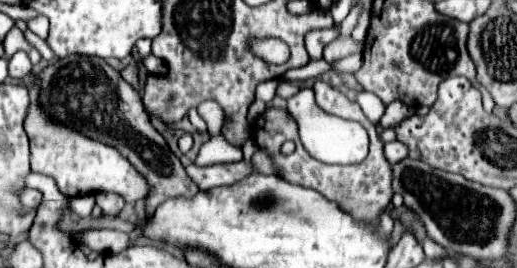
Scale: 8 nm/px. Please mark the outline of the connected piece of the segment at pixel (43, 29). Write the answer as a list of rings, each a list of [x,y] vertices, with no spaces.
[[[45,17],[31,19],[31,21],[27,23],[27,27],[29,27],[35,35],[39,35],[39,37],[43,37],[43,39],[47,39],[47,35],[49,35],[49,23],[47,23]]]

